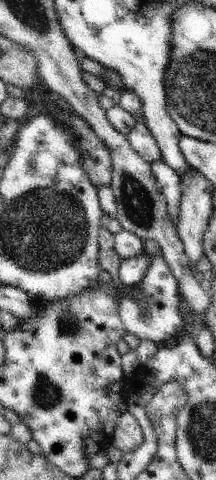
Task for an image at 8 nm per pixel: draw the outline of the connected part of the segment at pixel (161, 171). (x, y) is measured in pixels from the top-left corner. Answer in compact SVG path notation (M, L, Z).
M162 158L149 165L150 170L152 170L152 174L161 187L161 191L166 199L168 216L175 217L176 223L176 217L180 212L182 196L182 181L180 180L180 175L174 168L170 168Z

